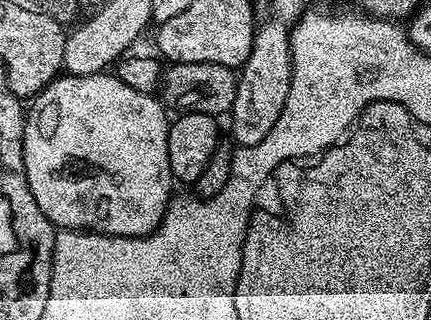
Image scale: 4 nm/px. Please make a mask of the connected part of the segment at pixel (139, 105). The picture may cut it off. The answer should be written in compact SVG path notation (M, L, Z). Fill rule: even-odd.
M101 71L92 76L70 74L56 76L38 96L30 101L23 126L25 174L29 182L29 190L33 190L33 198L37 198L37 206L41 206L45 218L49 218L59 230L100 232L106 236L147 236L163 221L163 216L167 213L167 205L173 199L173 193L171 193L173 177L169 166L169 142L167 141L168 127L169 112L162 99L156 98L154 95L137 94L137 90L125 86L125 82L121 82L114 74Z

